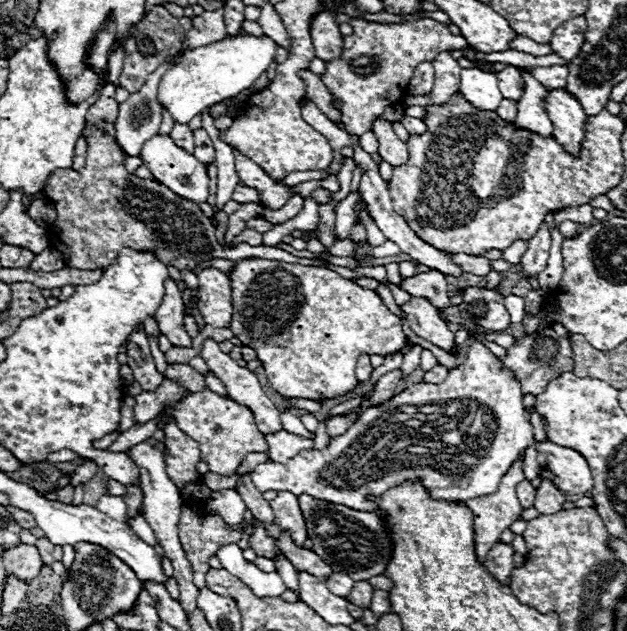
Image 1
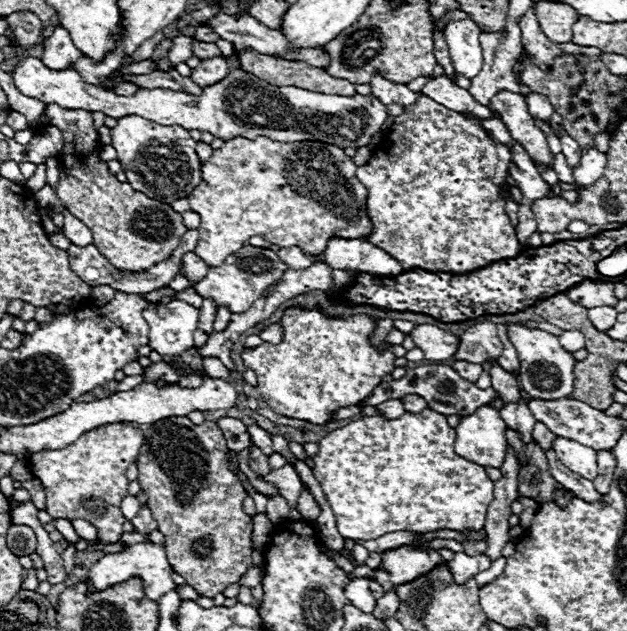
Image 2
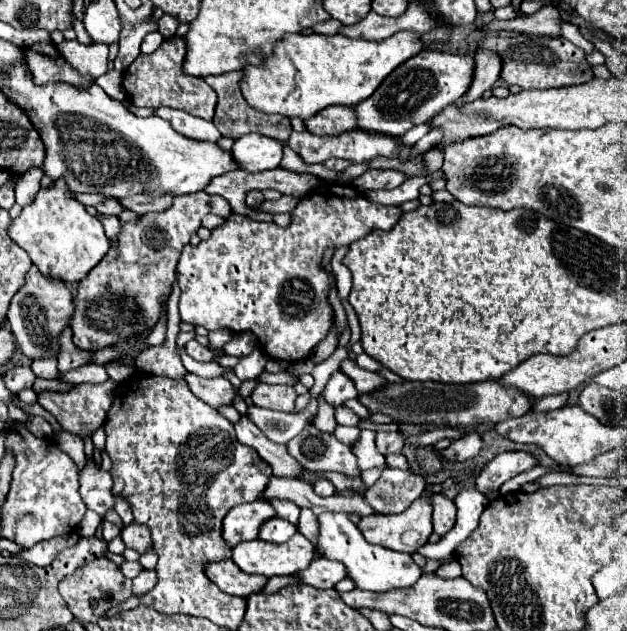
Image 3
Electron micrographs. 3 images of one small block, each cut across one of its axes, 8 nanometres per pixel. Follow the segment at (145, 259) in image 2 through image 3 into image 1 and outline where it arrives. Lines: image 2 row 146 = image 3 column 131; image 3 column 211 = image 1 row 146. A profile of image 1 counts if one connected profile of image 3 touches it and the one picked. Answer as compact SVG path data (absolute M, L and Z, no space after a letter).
M106 84L98 102L88 110L86 128L84 128L84 136L88 144L86 166L82 170L68 168L68 170L52 172L44 188L46 200L56 210L56 220L48 228L50 244L64 256L68 268L106 270L122 248L130 248L136 252L154 252L166 266L174 266L178 270L184 268L194 270L200 262L208 262L214 258L224 258L234 262L246 258L268 258L280 262L326 267L350 280L361 277L374 278L390 287L398 306L411 298L408 293L388 282L384 266L350 269L326 261L292 256L280 248L250 246L250 244L238 244L236 248L224 252L224 248L218 244L216 228L212 226L210 218L202 214L198 204L170 192L166 186L162 186L156 180L138 178L136 174L130 174L124 168L127 155L118 146L115 136L118 102L114 100L114 90L116 86Z

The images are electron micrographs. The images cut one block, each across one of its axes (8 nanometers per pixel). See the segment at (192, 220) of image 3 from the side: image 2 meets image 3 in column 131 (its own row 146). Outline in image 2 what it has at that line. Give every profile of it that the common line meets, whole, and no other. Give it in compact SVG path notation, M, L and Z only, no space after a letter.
M263 136L254 140L238 137L224 142L202 166L202 182L188 196L190 208L202 218L194 254L208 266L218 266L252 236L262 236L280 248L300 246L308 254L322 254L330 236L368 238L372 222L366 212L366 186L356 178L356 170L358 166L352 158L346 156L342 148L334 148L334 144L314 140L285 143Z

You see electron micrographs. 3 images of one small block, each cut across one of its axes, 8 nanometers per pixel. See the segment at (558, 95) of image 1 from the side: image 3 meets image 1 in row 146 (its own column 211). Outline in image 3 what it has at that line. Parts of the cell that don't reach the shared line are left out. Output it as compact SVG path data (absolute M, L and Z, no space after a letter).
M224 560L224 562L218 562L218 564L208 564L206 566L206 576L222 592L232 594L232 596L242 596L242 598L264 590L264 586L268 582L268 578L246 574L246 572L238 570L238 566L232 560Z

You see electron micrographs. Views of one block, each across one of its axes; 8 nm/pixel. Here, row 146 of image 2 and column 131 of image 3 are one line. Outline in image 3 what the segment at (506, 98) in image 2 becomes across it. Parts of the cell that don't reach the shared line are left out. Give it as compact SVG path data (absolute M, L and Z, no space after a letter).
M130 524L122 530L122 540L126 544L126 548L136 550L138 554L146 554L152 548L152 538L150 538L150 530L146 530L146 526L142 524Z

